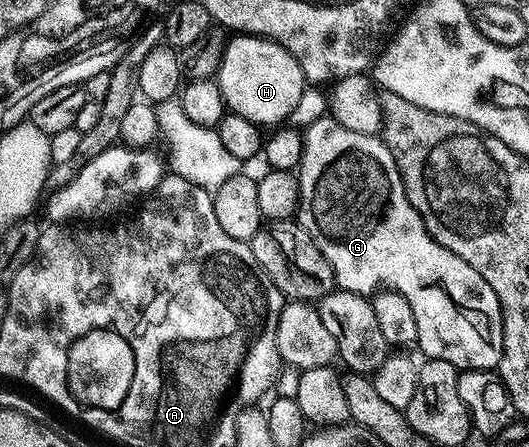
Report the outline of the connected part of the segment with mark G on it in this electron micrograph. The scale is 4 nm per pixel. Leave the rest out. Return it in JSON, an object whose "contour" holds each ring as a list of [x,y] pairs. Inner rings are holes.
{"contour":[[[330,117],[313,121],[304,132],[303,156],[297,168],[297,178],[299,181],[297,221],[307,230],[309,237],[313,237],[317,249],[321,249],[321,253],[329,261],[333,283],[338,290],[370,296],[372,292],[385,284],[397,293],[401,293],[405,297],[405,301],[409,301],[409,309],[413,309],[413,321],[417,321],[417,347],[424,351],[424,356],[427,359],[449,361],[449,365],[453,365],[458,372],[493,371],[498,368],[503,352],[503,310],[497,301],[497,293],[493,293],[493,289],[489,289],[489,281],[485,281],[485,277],[481,277],[481,273],[477,273],[477,269],[473,269],[473,265],[469,265],[469,261],[461,261],[461,257],[457,257],[457,253],[445,249],[445,245],[438,243],[428,233],[422,217],[417,213],[417,209],[413,209],[413,205],[405,193],[405,185],[401,173],[397,169],[397,161],[393,161],[393,153],[389,153],[389,149],[379,135],[353,133],[353,129],[340,127],[339,122]]]}

